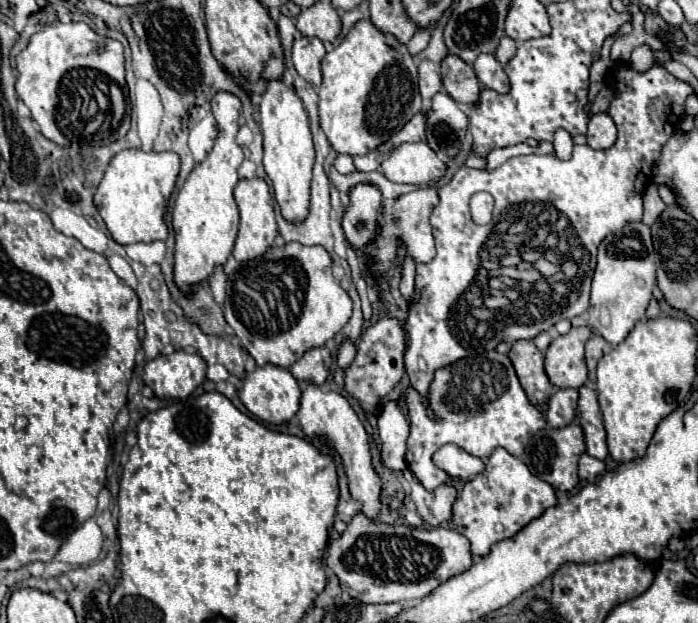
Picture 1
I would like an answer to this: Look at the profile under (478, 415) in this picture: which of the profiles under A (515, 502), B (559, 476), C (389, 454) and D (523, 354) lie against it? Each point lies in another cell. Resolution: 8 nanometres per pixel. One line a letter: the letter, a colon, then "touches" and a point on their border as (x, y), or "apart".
A: touches (506, 451)
B: touches (530, 440)
C: touches (408, 433)
D: touches (520, 383)

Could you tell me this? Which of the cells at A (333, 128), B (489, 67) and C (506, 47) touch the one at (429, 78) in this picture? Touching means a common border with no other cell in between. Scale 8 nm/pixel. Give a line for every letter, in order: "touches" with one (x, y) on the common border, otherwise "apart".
A: touches (418, 84)
B: apart
C: apart

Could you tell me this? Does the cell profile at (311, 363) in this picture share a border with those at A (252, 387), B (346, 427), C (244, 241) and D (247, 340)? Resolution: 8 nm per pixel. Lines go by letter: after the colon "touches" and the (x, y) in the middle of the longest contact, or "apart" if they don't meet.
A: touches (293, 375)
B: touches (316, 383)
C: apart
D: touches (306, 351)

